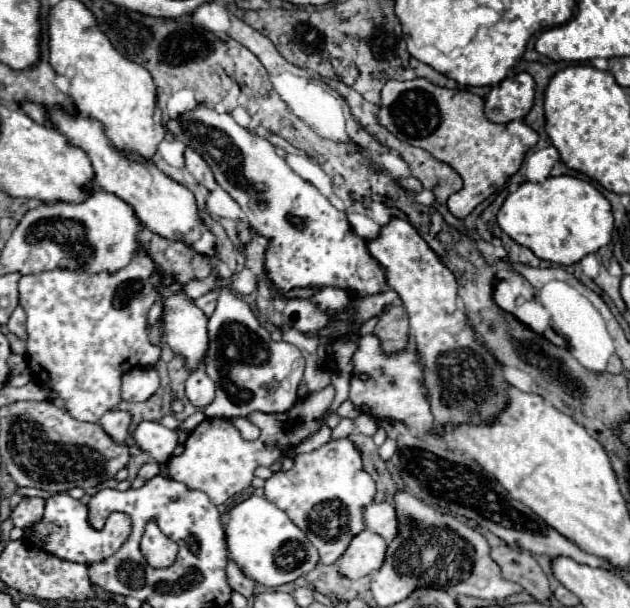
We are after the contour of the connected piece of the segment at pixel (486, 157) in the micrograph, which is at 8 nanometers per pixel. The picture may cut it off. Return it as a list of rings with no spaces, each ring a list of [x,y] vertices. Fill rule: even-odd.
[[[427,79],[387,81],[381,91],[379,123],[397,139],[429,151],[435,159],[451,165],[463,179],[465,187],[447,201],[449,211],[463,219],[505,181],[515,175],[525,153],[537,145],[539,135],[523,121],[495,125],[483,115],[483,99],[469,91],[445,89]]]

